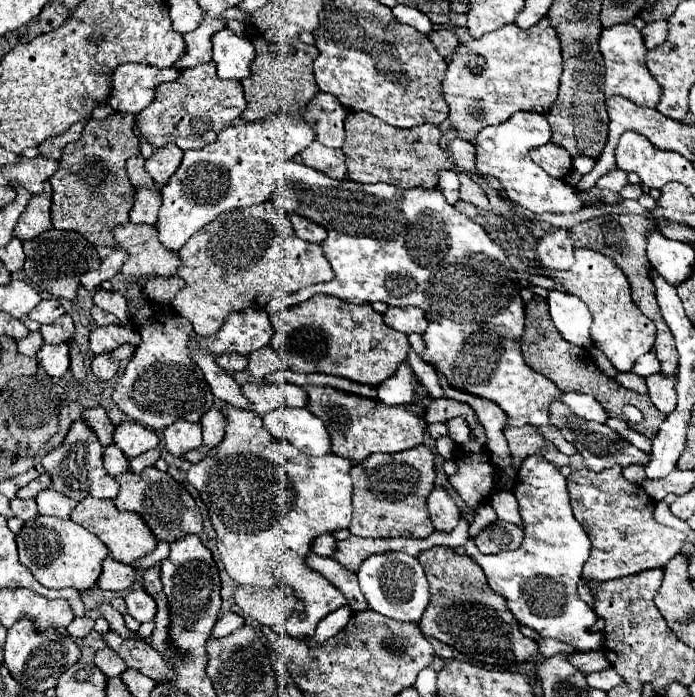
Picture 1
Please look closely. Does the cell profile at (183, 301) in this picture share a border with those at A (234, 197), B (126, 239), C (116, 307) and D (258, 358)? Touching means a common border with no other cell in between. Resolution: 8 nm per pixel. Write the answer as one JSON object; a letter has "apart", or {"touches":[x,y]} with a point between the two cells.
{"A":{"touches":[219,215]},"B":{"touches":[182,262]},"C":"apart","D":"apart"}

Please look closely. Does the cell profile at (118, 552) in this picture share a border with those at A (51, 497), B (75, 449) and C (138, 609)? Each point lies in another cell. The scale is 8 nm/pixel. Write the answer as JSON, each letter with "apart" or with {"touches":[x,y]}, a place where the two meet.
{"A":{"touches":[73,510]},"B":{"touches":[96,497]},"C":"apart"}

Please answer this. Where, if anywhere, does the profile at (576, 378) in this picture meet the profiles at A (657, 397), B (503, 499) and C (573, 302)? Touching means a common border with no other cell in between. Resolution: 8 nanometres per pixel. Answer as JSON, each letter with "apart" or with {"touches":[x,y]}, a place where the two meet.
{"A":{"touches":[654,405]},"B":"apart","C":{"touches":[559,331]}}

